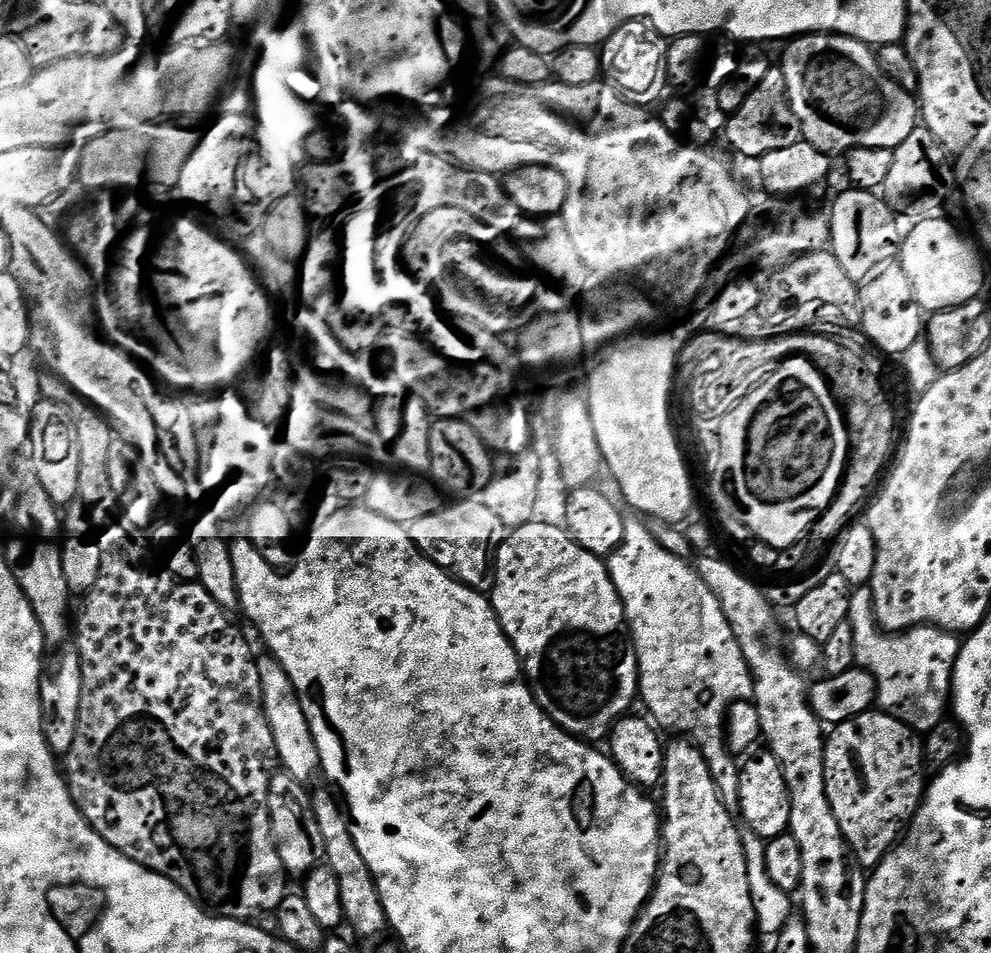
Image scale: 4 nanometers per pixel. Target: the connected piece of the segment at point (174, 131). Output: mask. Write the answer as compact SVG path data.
M153 122L130 126L126 130L110 130L87 141L78 152L79 183L88 188L116 188L112 190L136 190L139 184L179 185L182 166L186 166L201 138L199 131L184 124L187 123Z

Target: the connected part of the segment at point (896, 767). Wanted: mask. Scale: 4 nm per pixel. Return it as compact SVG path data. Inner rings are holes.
M879 710L863 712L858 714L858 718L850 718L835 725L827 733L824 741L824 765L826 798L830 798L830 810L834 810L834 818L838 818L838 826L860 867L871 870L891 848L896 847L924 799L926 765L921 737L898 722L898 718L887 716Z

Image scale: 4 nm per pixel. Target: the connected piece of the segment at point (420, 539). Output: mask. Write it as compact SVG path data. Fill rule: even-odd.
M464 498L459 502L452 502L449 506L441 506L434 514L428 515L427 518L418 518L418 522L407 525L410 538L414 542L414 546L418 546L418 550L426 558L430 558L444 572L449 572L455 576L460 583L470 586L476 592L485 594L491 593L494 582L496 581L496 555L498 550L504 544L506 529L501 519L497 517L487 507L476 498Z

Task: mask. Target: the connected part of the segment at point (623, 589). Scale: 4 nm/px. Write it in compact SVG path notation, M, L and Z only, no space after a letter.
M625 519L622 542L606 560L610 578L624 603L624 615L630 629L632 645L636 648L640 671L638 696L642 704L644 700L645 706L648 707L647 715L661 729L669 728L672 734L691 740L700 749L700 753L706 758L706 766L710 766L712 781L718 786L722 806L726 806L729 814L736 818L740 815L738 786L741 765L728 746L726 721L733 704L740 700L753 699L752 671L710 586L702 582L689 561L675 557L669 550L664 549L654 538L651 527L643 519L640 520Z

